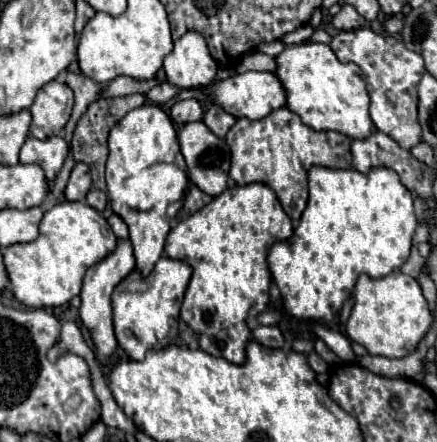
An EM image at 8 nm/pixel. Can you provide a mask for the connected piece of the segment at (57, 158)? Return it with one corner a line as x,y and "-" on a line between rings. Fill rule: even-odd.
58,135
42,141
36,137
28,137
20,149
20,163
40,165
46,173
46,179
54,181
66,155
68,155
68,143

